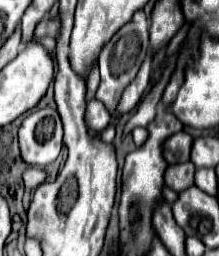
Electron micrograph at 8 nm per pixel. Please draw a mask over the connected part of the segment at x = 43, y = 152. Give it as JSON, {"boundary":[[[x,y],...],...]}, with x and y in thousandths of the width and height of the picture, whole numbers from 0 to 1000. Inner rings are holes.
{"boundary":[[[169,426],[87,496],[96,613],[132,652],[196,652],[260,621],[288,574],[288,480],[260,426]]]}

